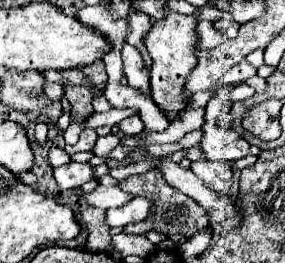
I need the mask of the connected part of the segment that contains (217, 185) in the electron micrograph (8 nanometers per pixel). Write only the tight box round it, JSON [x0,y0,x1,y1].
[192,160,234,194]

